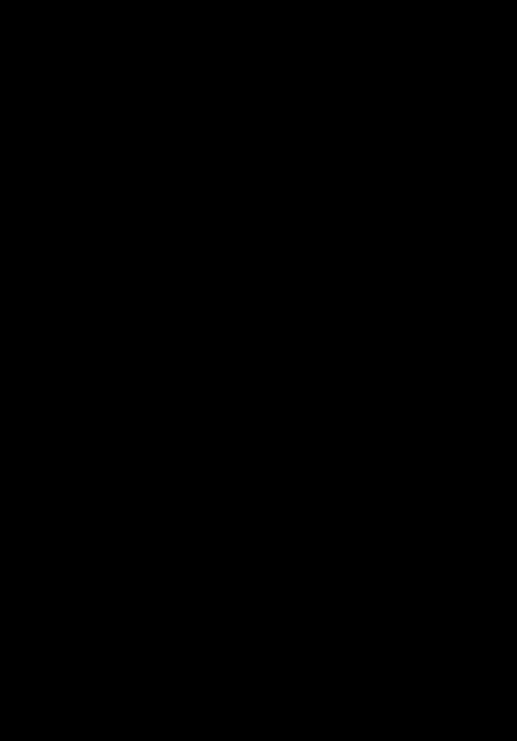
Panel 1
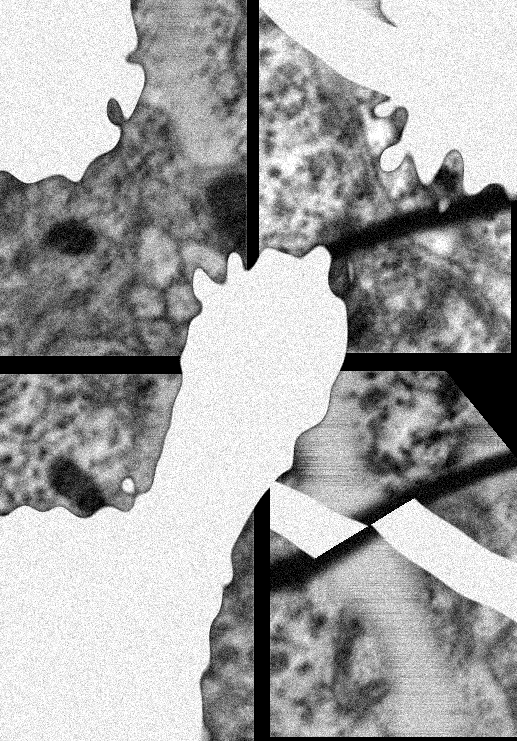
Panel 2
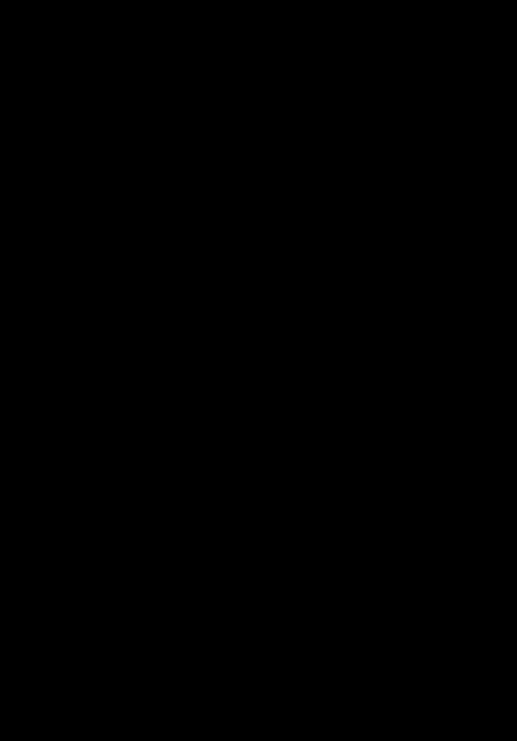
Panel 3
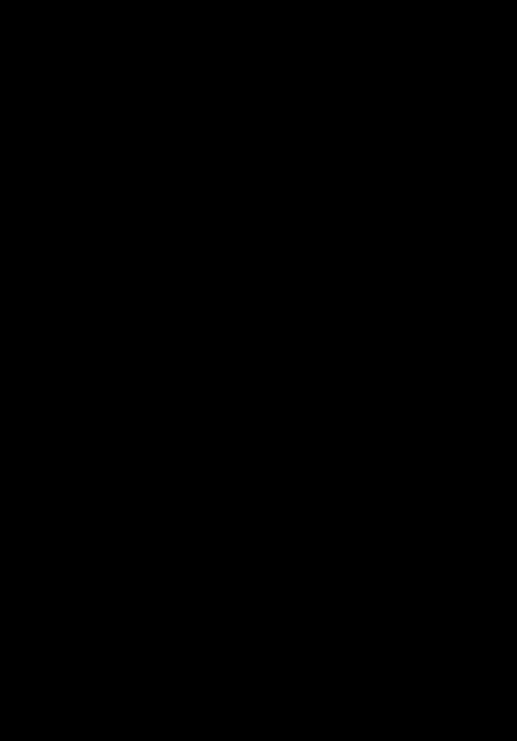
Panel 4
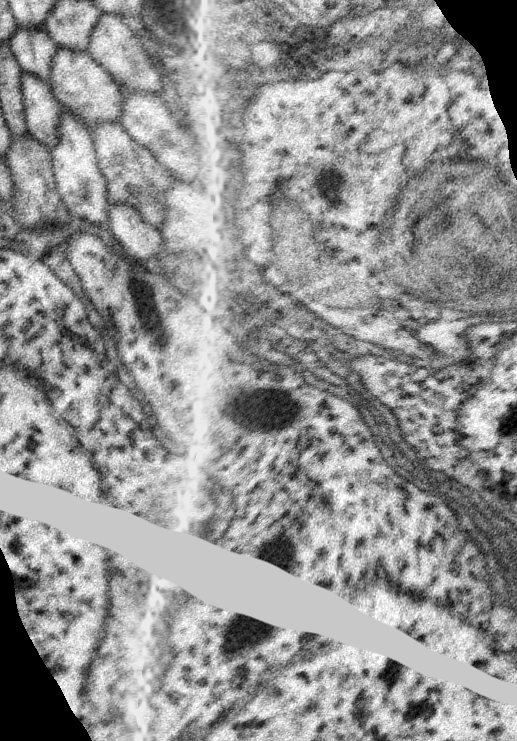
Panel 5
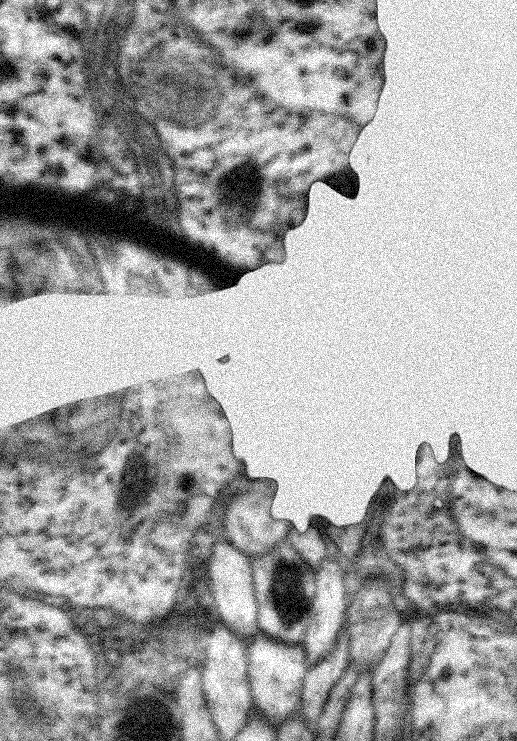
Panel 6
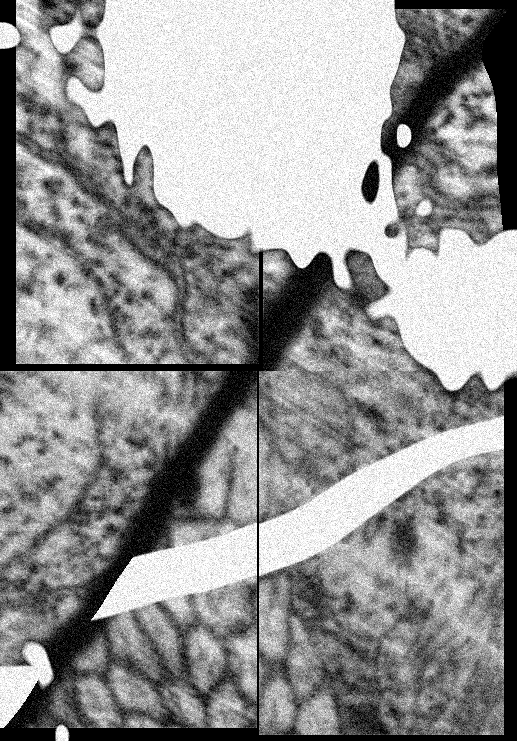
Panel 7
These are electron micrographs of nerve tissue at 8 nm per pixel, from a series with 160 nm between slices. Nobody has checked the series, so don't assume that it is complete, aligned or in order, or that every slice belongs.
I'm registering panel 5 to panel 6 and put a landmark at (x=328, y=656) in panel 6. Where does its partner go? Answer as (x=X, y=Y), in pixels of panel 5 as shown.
(x=70, y=174)

